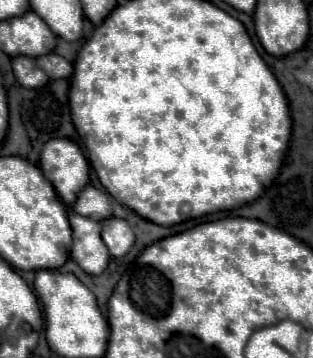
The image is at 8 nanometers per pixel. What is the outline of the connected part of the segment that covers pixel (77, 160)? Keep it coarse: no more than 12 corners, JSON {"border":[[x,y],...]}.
{"border":[[70,139],[48,141],[40,169],[66,205],[88,185]]}

